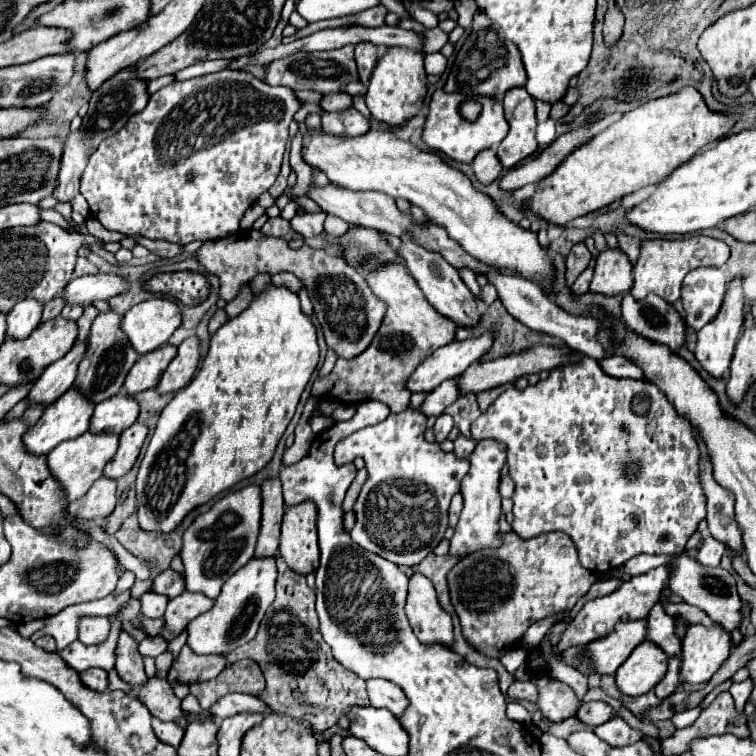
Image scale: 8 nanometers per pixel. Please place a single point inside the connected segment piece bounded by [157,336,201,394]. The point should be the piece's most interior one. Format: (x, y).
(182, 369)

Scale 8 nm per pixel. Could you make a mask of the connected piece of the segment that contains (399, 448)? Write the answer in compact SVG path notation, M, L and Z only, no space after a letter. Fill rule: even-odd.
M403 410L401 414L389 414L383 422L369 426L367 430L359 430L343 438L335 448L335 464L342 466L347 462L353 462L355 458L363 458L369 474L353 506L355 526L349 532L351 540L359 544L363 550L391 560L397 566L419 564L443 540L443 534L447 530L449 502L459 492L459 484L469 468L467 460L455 460L455 454L443 452L437 442L429 444L425 440L425 428L427 418L419 410Z

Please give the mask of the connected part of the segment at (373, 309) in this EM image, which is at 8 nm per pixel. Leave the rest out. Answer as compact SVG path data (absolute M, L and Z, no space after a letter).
M241 230L231 236L225 236L223 240L205 242L199 248L197 258L201 260L207 272L219 276L219 296L225 302L231 302L239 294L239 290L261 272L267 272L269 276L277 272L293 272L307 288L327 346L335 350L339 358L349 360L369 348L387 312L387 304L375 298L365 276L359 274L353 266L349 266L343 258L329 256L327 252L315 250L307 244L303 244L299 250L291 250L285 240L263 236L259 230Z

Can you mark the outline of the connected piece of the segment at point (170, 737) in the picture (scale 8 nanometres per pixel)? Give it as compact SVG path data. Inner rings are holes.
M153 720L153 730L157 734L157 738L173 748L179 748L185 730L181 726L177 726L175 722L161 722L161 720Z

